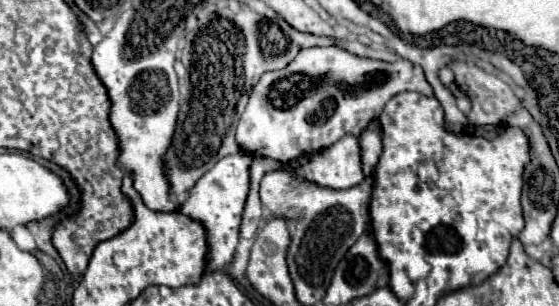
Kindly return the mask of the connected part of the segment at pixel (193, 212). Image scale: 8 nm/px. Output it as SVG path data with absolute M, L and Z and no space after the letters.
M239 152L233 156L221 158L209 172L205 172L197 184L187 192L187 198L183 204L179 204L177 212L189 216L191 220L199 222L207 230L207 268L205 274L213 270L225 272L235 256L235 248L239 242L239 224L241 224L241 212L249 190L249 164L253 156L249 152Z

